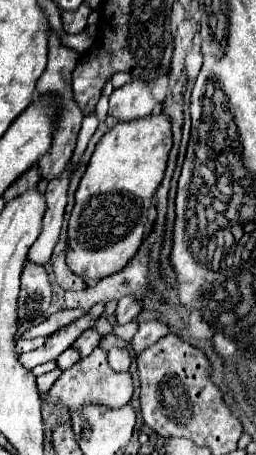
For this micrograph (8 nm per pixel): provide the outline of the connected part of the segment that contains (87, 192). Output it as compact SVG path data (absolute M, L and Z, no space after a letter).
M130 81L110 95L110 115L128 123L112 127L96 145L76 189L76 203L68 221L66 261L84 279L104 279L118 273L132 261L142 243L148 209L172 149L170 121L164 113L150 115L154 105L152 91L144 81Z

